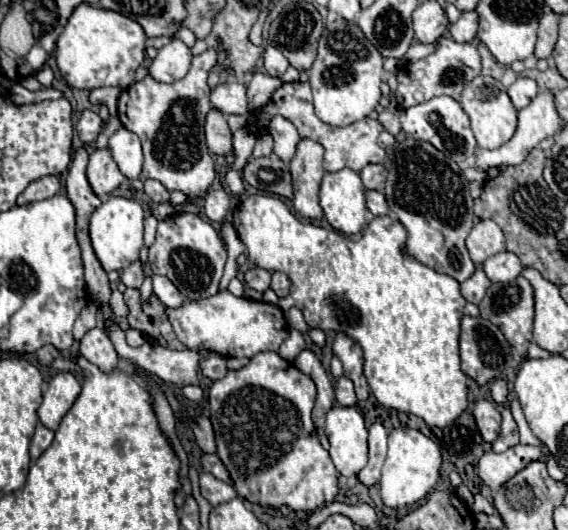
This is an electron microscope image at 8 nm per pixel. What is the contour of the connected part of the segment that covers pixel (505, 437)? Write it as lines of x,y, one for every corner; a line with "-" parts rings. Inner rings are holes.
506,405
502,411
502,431
500,431
500,437
492,443
492,451
502,453
514,445
518,445
518,427
516,427
516,421
510,413
510,407

